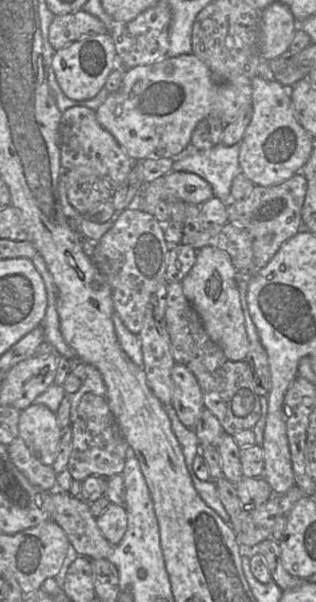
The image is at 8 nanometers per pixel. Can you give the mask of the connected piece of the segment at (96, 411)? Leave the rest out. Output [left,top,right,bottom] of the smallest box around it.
[67,393,129,482]

